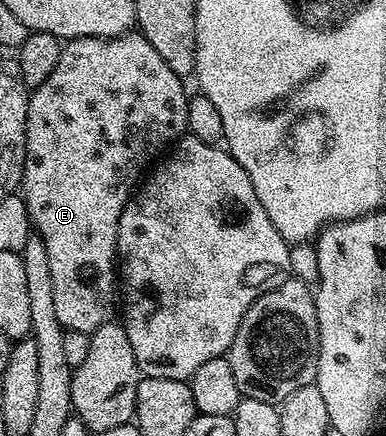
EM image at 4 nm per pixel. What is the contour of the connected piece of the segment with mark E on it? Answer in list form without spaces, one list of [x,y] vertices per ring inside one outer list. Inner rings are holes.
[[[130,33],[114,39],[83,37],[68,40],[62,46],[59,53],[59,63],[52,70],[51,75],[47,77],[47,81],[31,91],[27,105],[25,168],[23,169],[20,190],[23,192],[27,213],[33,223],[34,232],[40,235],[43,245],[47,245],[47,261],[51,264],[51,289],[55,289],[55,317],[59,317],[59,321],[66,331],[88,331],[91,333],[110,322],[112,315],[109,314],[113,311],[113,291],[115,295],[115,260],[117,259],[119,217],[126,205],[129,204],[139,180],[146,174],[150,164],[166,148],[176,144],[177,140],[186,134],[190,96],[185,95],[185,87],[181,83],[184,83],[182,76],[171,73],[171,68],[165,64],[163,57],[159,57],[159,53],[155,53],[151,41],[147,41],[139,33]]]

